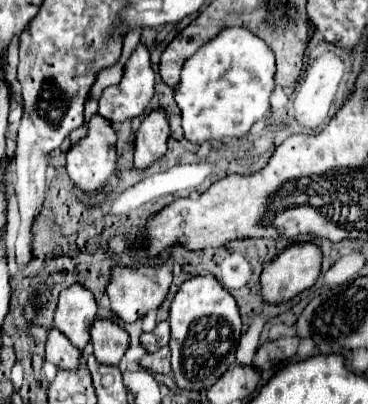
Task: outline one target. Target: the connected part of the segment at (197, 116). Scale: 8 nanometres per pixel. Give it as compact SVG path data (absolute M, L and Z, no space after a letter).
M226 27L184 61L174 99L182 111L184 135L194 143L222 137L244 137L250 127L268 115L268 97L274 89L274 53L244 27Z

